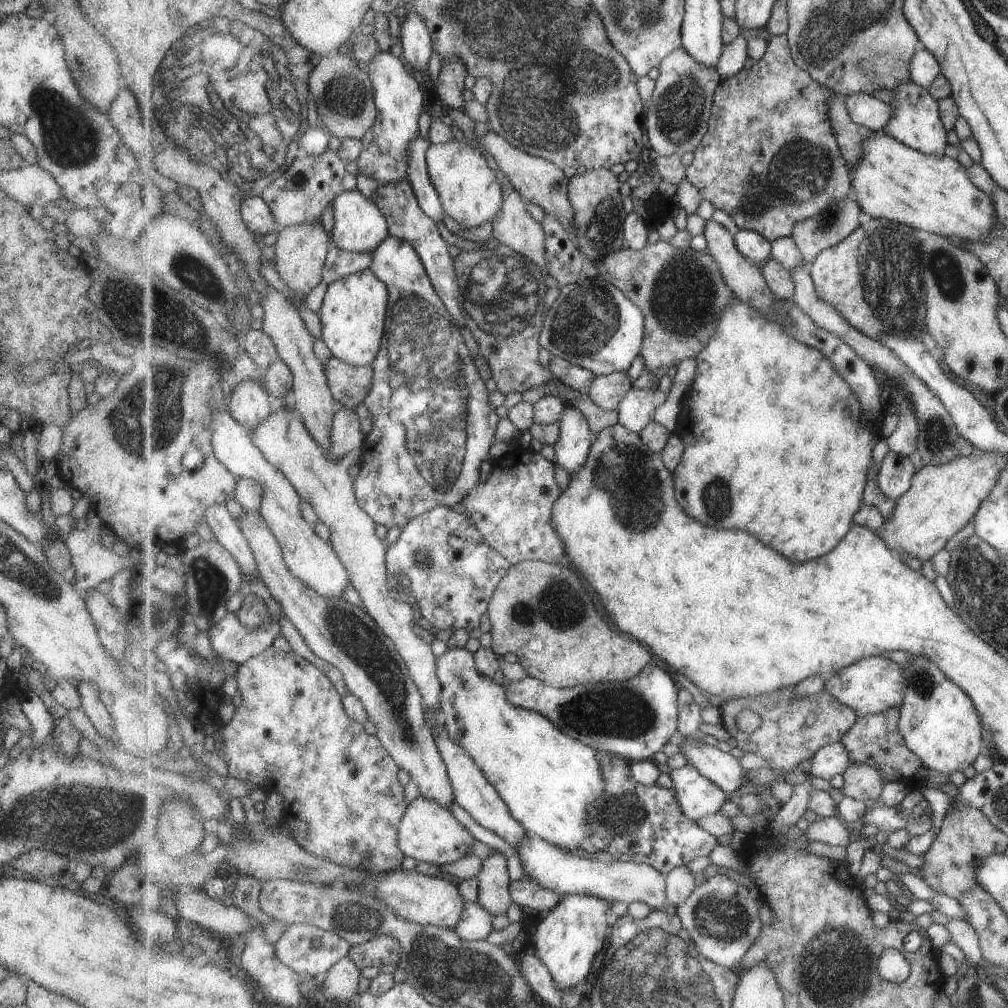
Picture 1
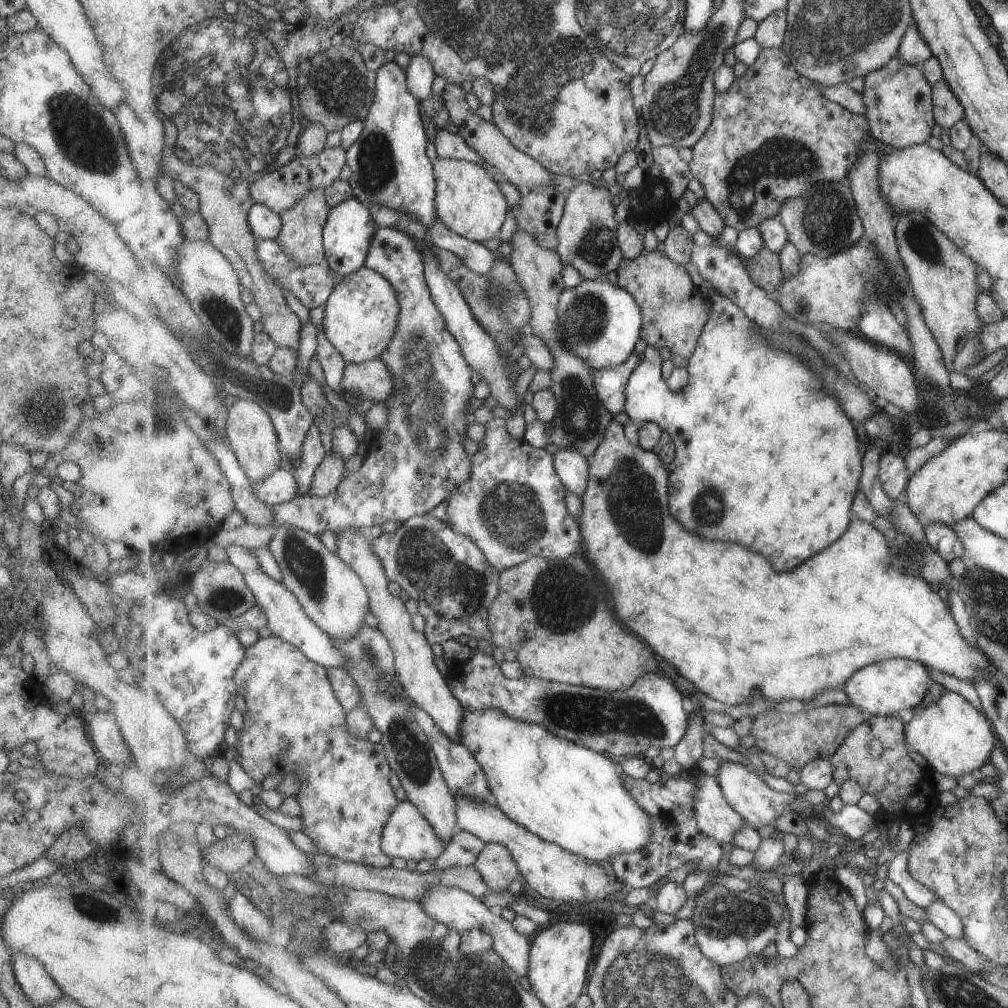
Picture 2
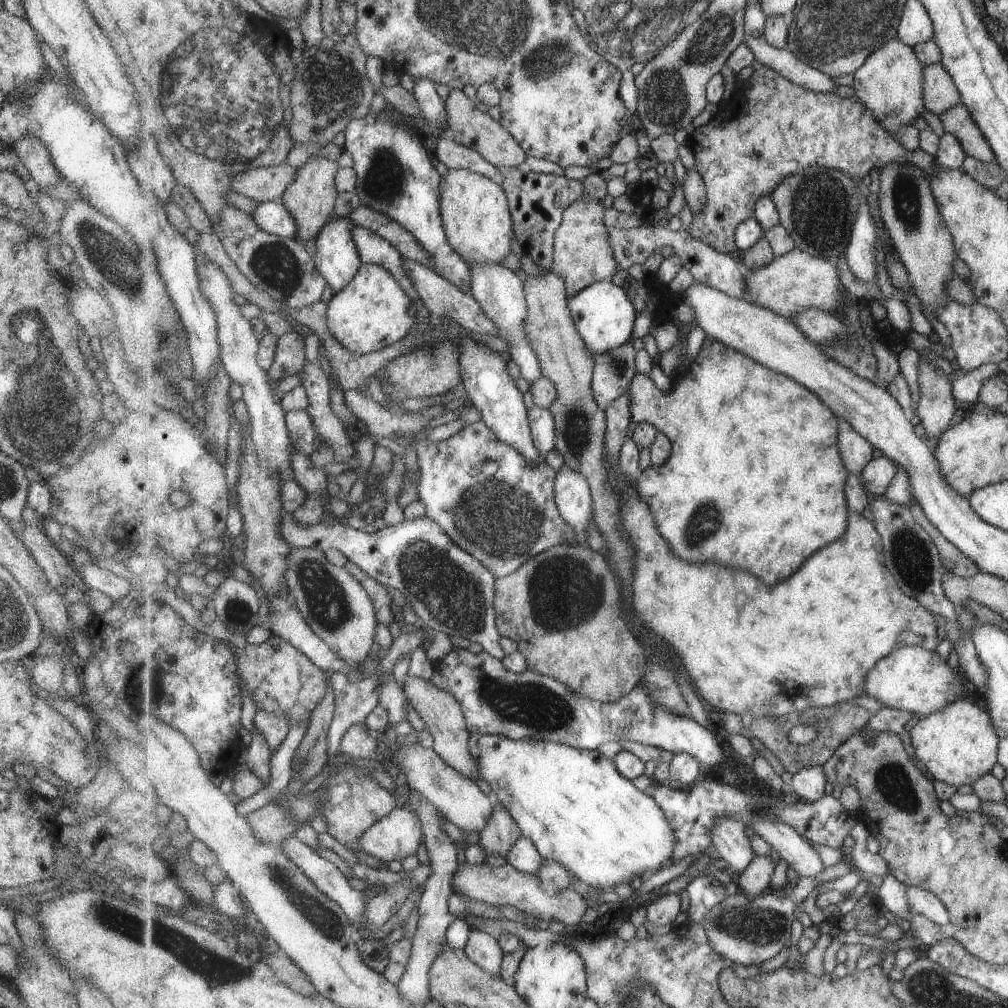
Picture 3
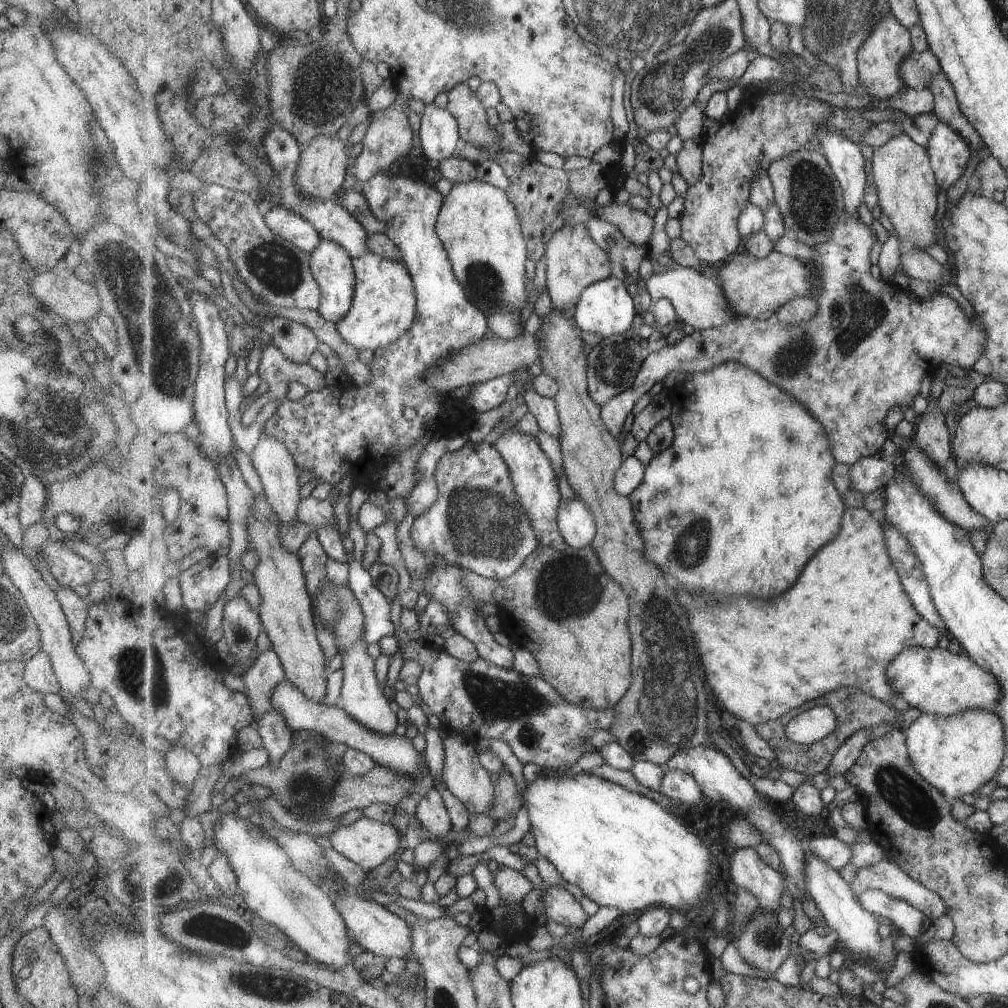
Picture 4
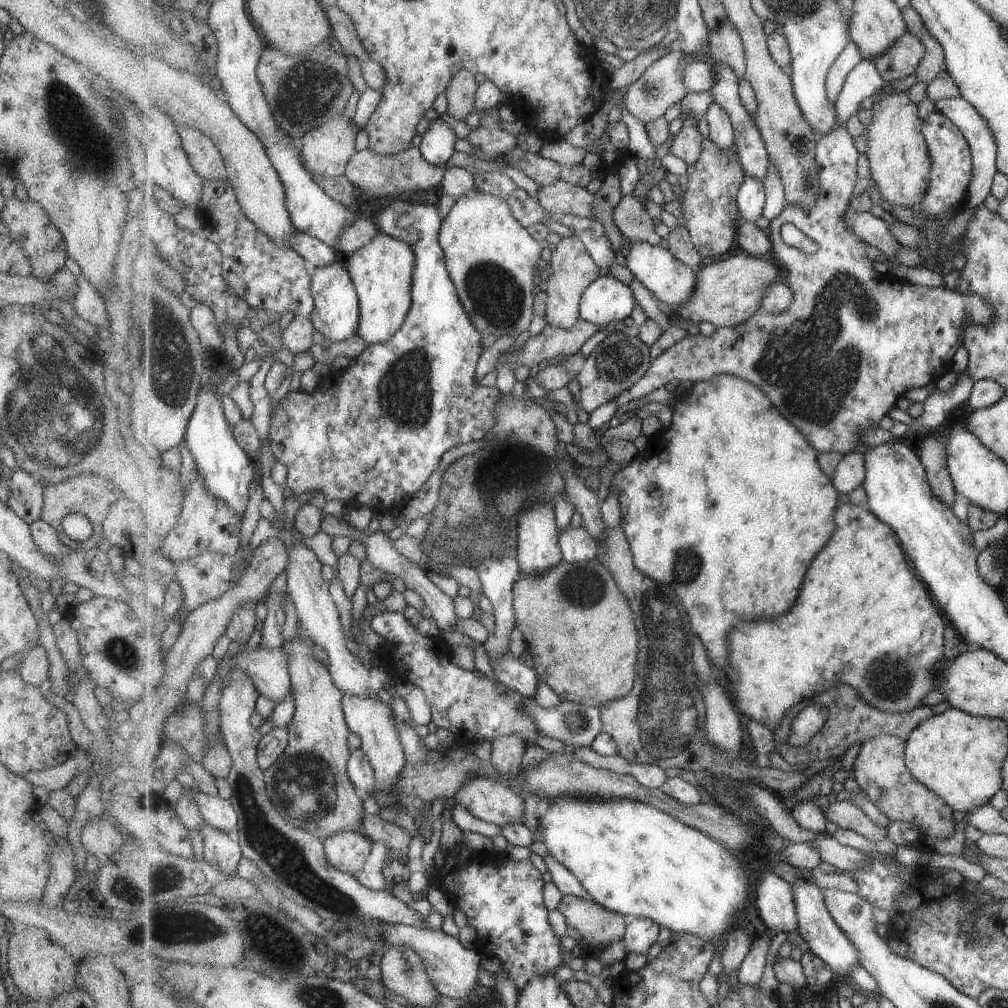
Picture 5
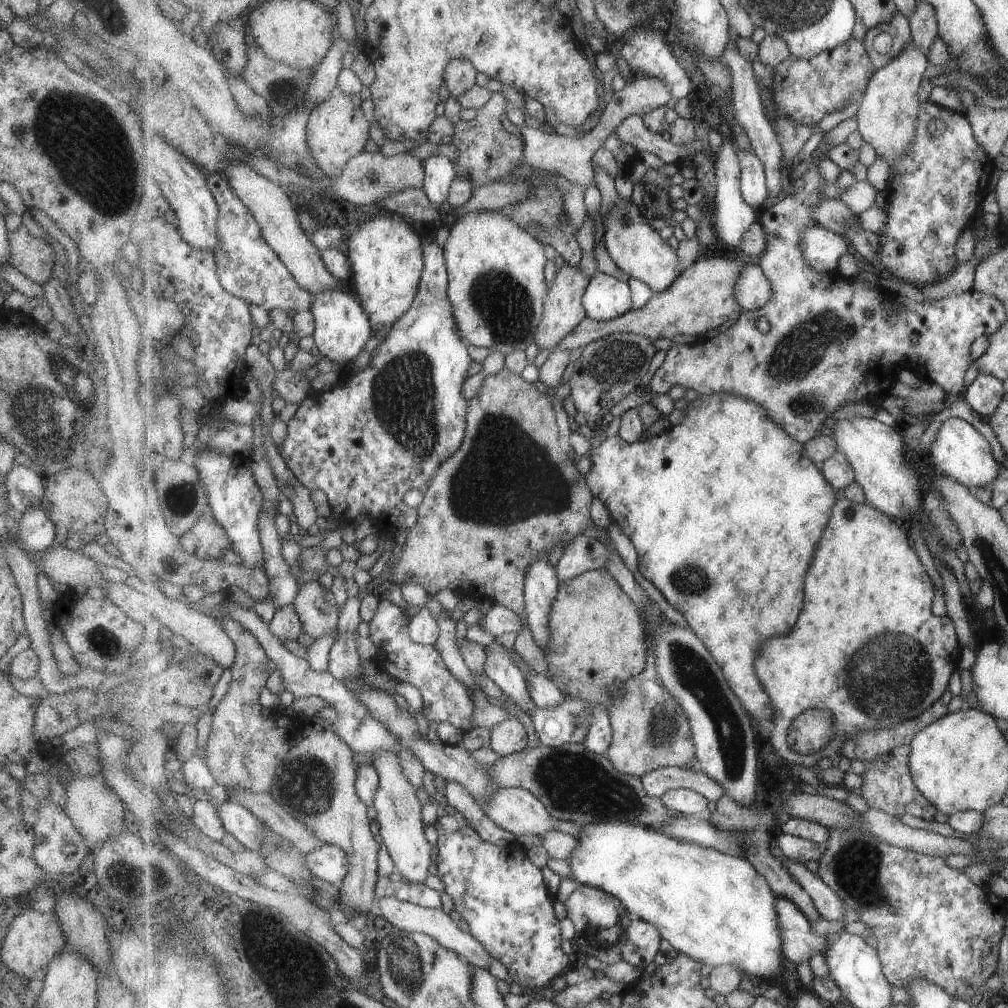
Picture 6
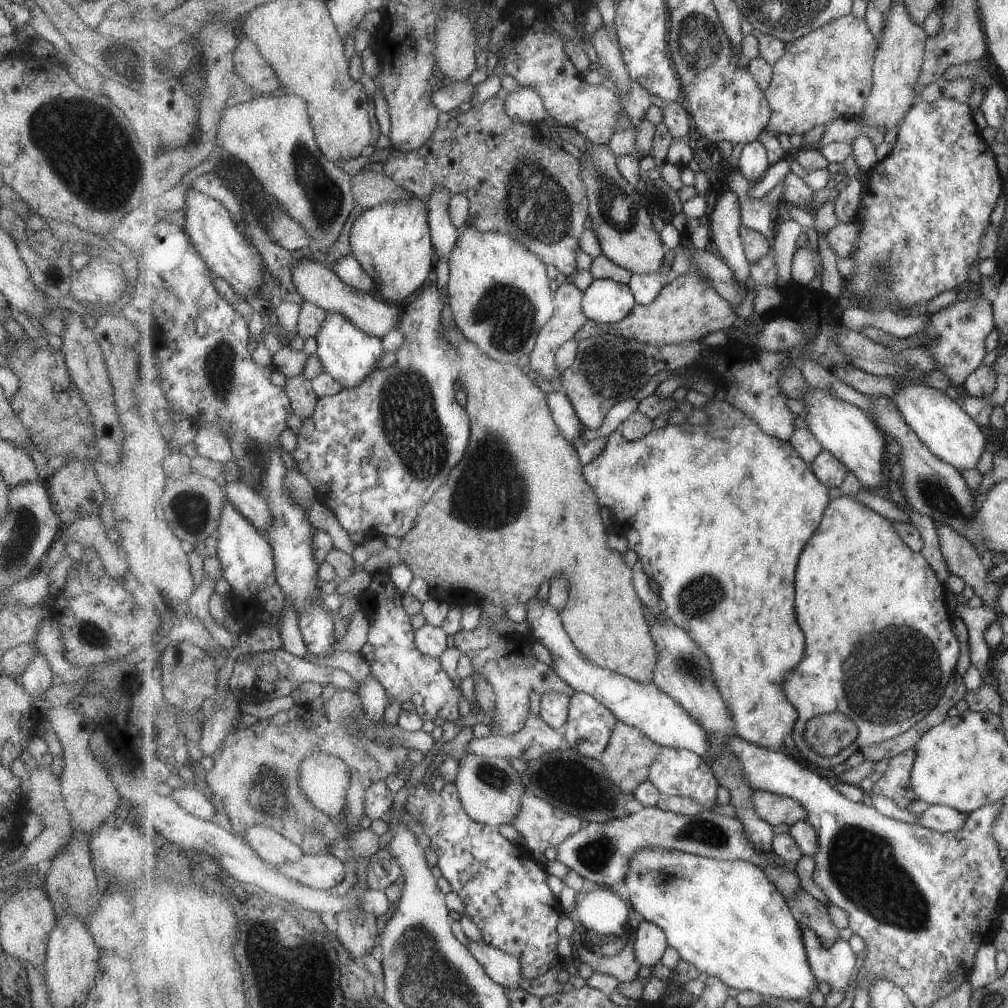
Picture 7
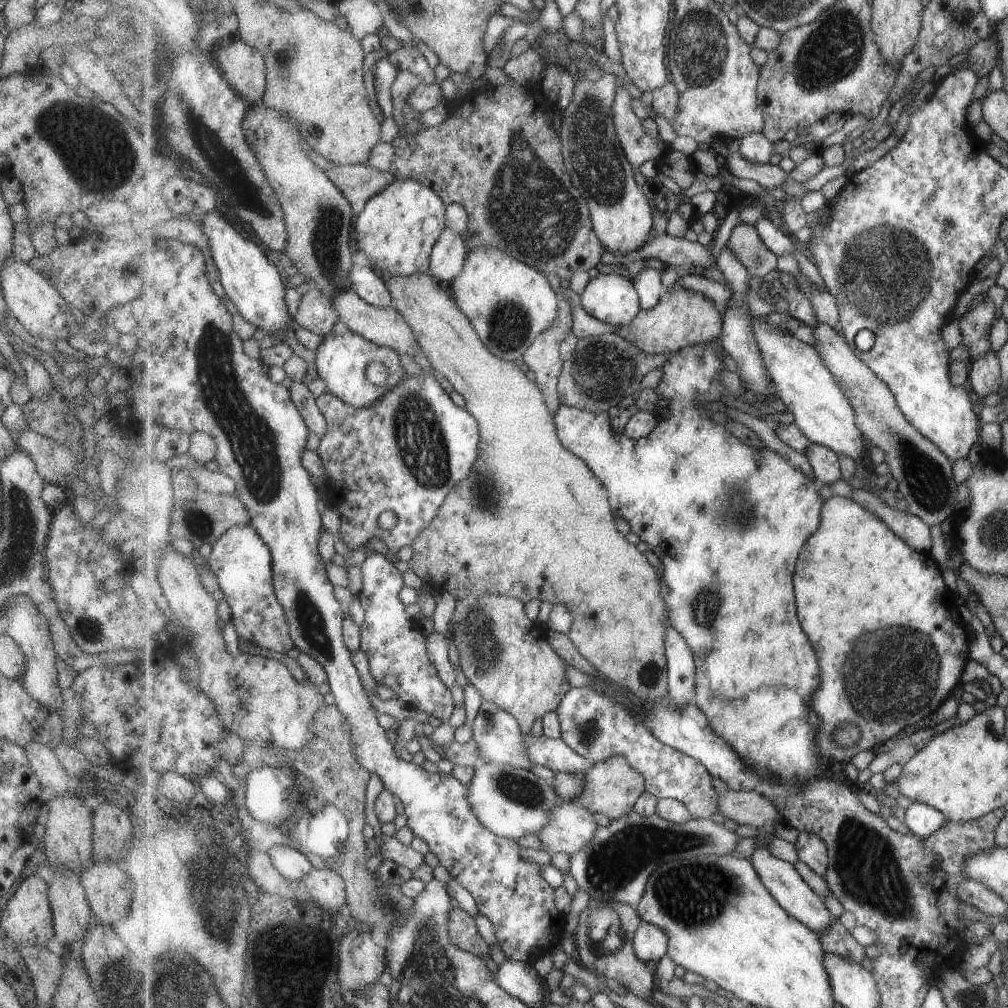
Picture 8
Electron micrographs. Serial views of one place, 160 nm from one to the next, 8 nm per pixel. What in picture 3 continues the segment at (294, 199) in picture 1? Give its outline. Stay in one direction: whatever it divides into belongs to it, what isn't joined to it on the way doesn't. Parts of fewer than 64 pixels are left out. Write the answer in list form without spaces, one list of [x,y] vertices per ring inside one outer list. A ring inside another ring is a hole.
[[[285,162],[268,168],[246,168],[244,172],[232,176],[232,191],[258,204],[281,200],[299,172],[300,169]]]

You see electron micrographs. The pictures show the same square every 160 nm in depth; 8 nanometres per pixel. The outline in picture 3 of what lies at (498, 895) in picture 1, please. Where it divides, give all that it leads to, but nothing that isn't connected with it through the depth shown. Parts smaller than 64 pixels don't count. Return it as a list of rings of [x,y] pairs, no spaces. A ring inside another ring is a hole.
[[[498,802],[486,827],[480,832],[478,844],[484,849],[485,857],[499,854],[508,862],[509,851],[523,836],[519,823],[509,810]]]

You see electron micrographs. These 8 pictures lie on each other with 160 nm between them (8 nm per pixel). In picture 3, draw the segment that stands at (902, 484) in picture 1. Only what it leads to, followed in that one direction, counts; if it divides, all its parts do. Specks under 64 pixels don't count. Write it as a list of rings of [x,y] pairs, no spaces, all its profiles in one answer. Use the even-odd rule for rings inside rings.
[[[886,456],[871,460],[871,463],[860,473],[865,490],[873,499],[882,498],[899,470],[900,466]]]

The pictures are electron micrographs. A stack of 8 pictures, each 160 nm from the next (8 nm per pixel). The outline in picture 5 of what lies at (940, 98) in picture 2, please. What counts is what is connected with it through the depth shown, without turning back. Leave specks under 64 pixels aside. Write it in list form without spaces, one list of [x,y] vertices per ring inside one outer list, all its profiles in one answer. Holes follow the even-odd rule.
[[[908,30],[882,57],[871,62],[890,84],[915,73],[926,54],[923,41]]]

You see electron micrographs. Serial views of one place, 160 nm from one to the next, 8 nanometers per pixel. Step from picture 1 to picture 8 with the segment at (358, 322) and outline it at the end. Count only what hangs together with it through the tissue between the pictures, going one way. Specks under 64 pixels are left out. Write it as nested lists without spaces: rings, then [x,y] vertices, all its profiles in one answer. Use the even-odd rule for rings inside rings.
[[[397,179],[385,191],[372,196],[356,216],[354,230],[359,250],[367,255],[373,268],[383,277],[422,275],[430,272],[431,255],[439,237],[446,230],[446,202],[427,185],[413,179]]]

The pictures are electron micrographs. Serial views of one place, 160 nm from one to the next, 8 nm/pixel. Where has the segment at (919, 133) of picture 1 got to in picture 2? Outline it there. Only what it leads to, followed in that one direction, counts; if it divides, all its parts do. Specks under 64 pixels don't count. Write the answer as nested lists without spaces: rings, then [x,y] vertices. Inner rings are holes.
[[[895,57],[883,68],[865,77],[863,98],[868,106],[867,118],[872,136],[883,144],[904,149],[925,145],[935,126],[934,87],[927,80],[922,67],[911,66]]]

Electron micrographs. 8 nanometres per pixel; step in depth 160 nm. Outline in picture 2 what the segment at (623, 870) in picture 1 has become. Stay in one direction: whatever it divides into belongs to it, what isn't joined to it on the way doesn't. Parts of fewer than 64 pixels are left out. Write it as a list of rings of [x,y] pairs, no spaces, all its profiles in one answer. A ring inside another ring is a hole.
[[[454,796],[457,802],[458,829],[471,832],[481,838],[486,844],[499,842],[505,844],[521,870],[521,877],[541,896],[548,899],[557,899],[565,903],[583,903],[584,901],[617,901],[625,900],[631,887],[626,882],[609,876],[605,868],[598,862],[587,862],[587,858],[571,854],[556,843],[545,842],[539,836],[529,832],[522,825],[510,820],[503,810],[494,801],[475,800],[475,796]]]

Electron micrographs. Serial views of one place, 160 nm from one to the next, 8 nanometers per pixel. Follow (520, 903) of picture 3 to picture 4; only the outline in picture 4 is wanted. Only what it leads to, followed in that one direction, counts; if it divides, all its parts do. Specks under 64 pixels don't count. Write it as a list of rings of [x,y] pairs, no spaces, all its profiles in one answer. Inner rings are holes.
[[[549,885],[542,893],[541,900],[545,908],[547,918],[553,920],[553,924],[562,926],[576,926],[583,928],[585,920],[589,918],[581,906],[581,902],[565,888]]]

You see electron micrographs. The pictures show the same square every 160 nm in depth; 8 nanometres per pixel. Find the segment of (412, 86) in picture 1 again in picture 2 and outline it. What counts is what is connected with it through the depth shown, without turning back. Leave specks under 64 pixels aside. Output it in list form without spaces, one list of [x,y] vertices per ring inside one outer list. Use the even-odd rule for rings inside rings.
[[[387,61],[377,72],[376,96],[370,115],[363,122],[359,140],[347,151],[352,170],[350,183],[355,196],[367,206],[383,204],[419,217],[429,230],[439,219],[436,208],[434,162],[427,156],[427,130],[421,116],[421,101],[410,91],[406,67]]]

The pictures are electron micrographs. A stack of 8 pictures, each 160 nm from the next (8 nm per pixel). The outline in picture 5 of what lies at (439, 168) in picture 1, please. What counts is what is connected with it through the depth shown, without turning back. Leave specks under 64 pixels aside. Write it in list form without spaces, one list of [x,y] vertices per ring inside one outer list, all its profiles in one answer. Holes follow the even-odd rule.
[[[475,189],[455,201],[442,221],[440,243],[446,252],[447,266],[458,288],[460,299],[473,324],[483,334],[491,334],[497,338],[508,336],[515,341],[531,326],[533,304],[538,290],[535,286],[535,275],[543,266],[540,259],[543,248],[528,228],[515,218],[511,205],[503,197]]]

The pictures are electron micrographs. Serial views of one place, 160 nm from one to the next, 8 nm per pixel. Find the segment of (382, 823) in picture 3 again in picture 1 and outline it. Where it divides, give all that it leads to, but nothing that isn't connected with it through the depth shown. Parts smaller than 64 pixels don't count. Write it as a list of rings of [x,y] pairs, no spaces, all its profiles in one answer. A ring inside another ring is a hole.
[[[423,796],[409,802],[400,824],[398,837],[400,849],[405,856],[410,856],[417,862],[441,865],[453,864],[472,852],[473,843],[476,841],[475,833],[464,827],[456,814],[446,806],[440,805],[436,800]]]

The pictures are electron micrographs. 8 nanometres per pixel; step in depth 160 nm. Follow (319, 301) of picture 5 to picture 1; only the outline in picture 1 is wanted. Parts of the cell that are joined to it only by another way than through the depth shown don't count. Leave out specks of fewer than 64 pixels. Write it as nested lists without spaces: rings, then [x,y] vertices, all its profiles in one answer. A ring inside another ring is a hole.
[[[358,188],[353,191],[344,191],[336,196],[333,202],[336,227],[333,233],[333,242],[339,248],[354,253],[373,251],[390,234],[386,213],[368,196]]]

